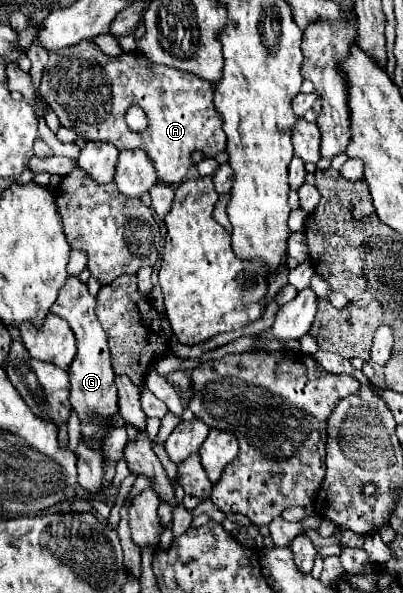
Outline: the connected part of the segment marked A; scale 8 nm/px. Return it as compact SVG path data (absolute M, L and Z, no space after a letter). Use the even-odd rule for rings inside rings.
M91 41L49 53L49 63L39 85L45 103L57 113L59 123L69 129L73 129L73 93L77 99L81 99L81 93L83 99L85 93L95 93L95 105L89 105L87 113L89 123L75 123L75 133L85 141L113 143L119 151L143 149L153 161L157 179L167 185L185 181L193 165L193 151L201 151L205 157L215 157L219 151L225 151L227 139L221 117L213 107L213 89L211 81L181 69L157 65L141 53L121 53L119 57L103 55ZM131 105L139 105L149 117L149 125L141 133L129 129L125 123L125 113Z

